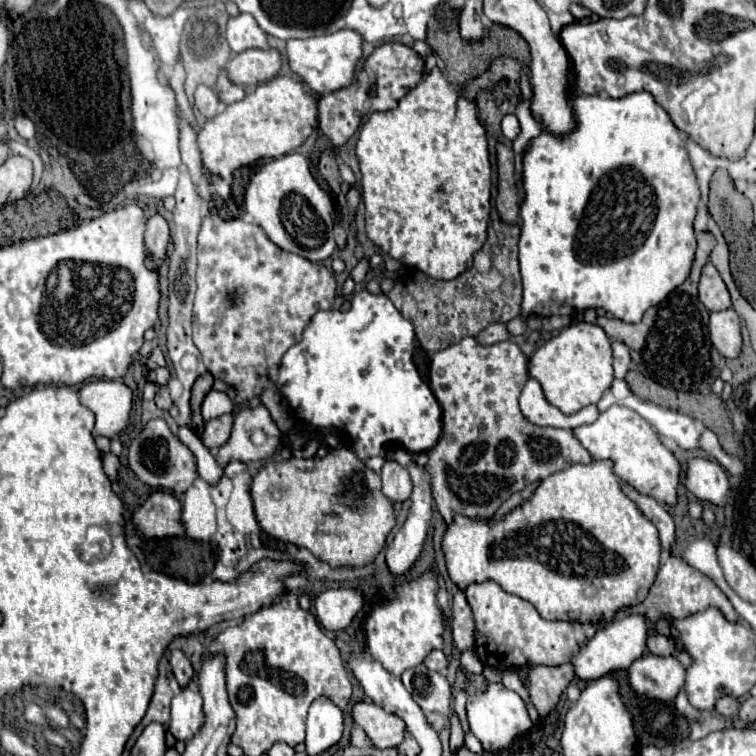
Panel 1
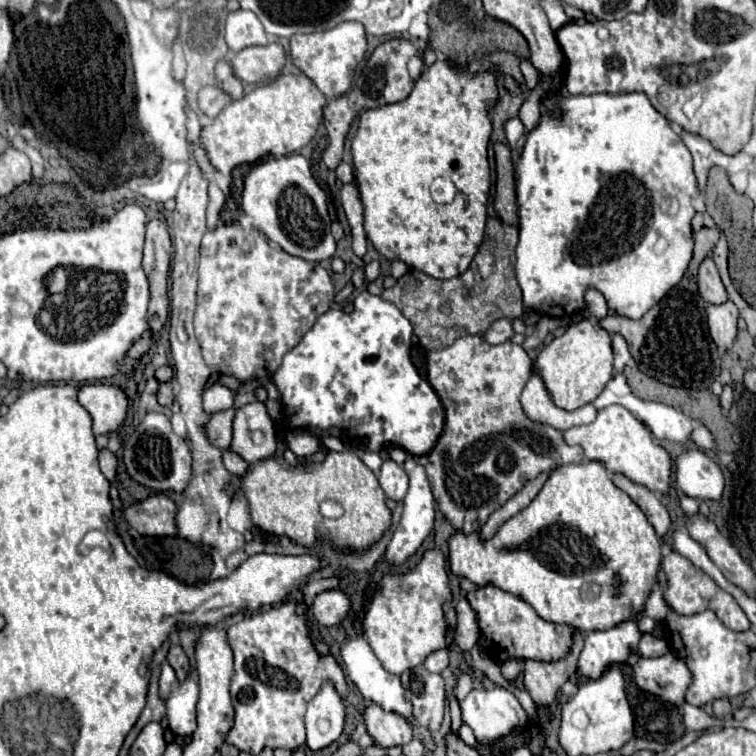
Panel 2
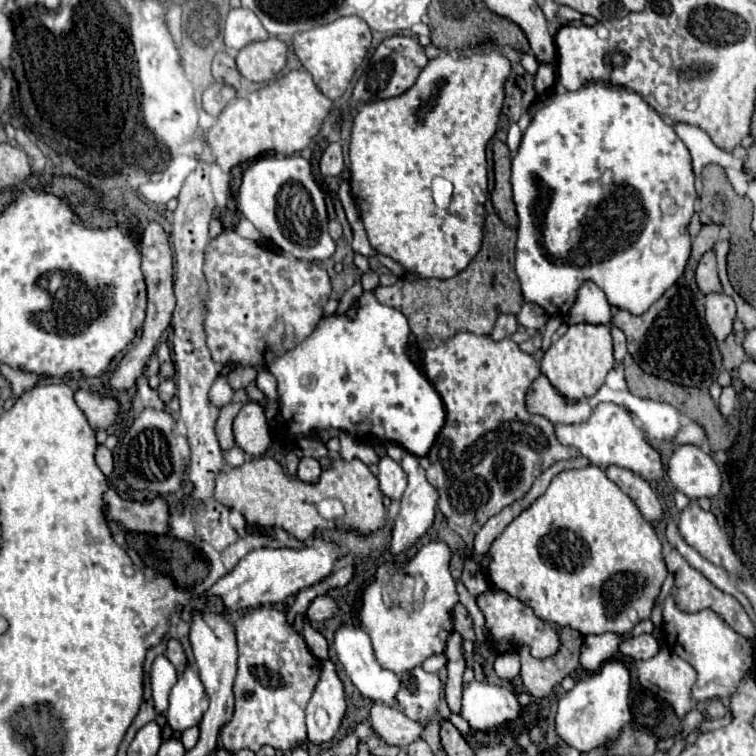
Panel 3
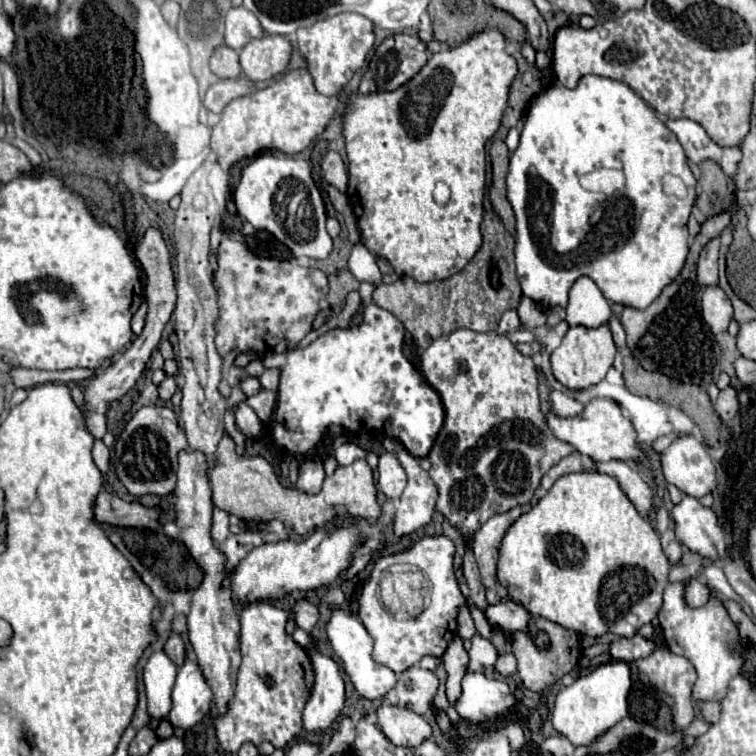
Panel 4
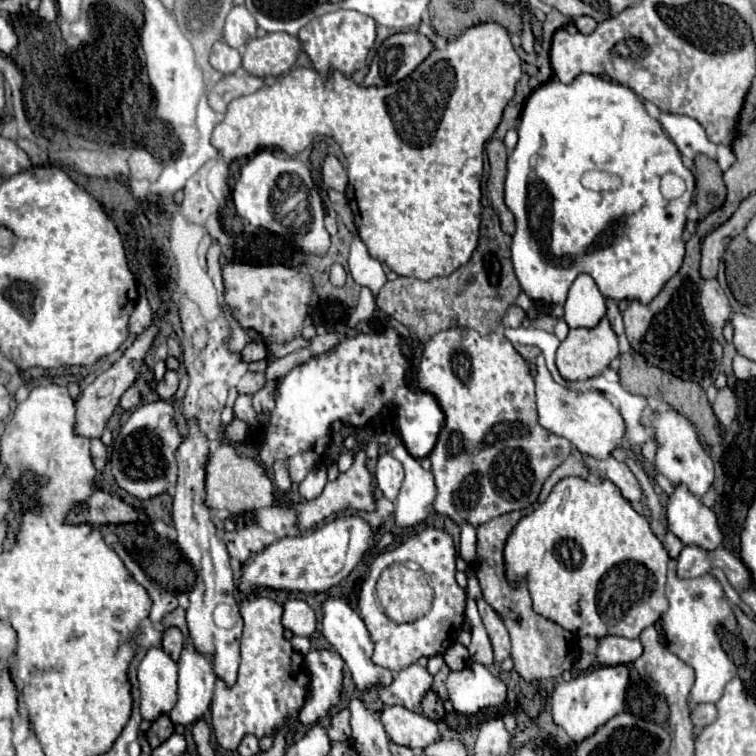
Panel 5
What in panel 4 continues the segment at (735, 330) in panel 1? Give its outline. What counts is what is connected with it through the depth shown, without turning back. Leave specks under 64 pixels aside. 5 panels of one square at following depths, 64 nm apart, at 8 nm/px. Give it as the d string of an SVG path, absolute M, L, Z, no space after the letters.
M716 286L704 288L702 294L702 316L714 334L726 332L732 320L732 302L728 296Z

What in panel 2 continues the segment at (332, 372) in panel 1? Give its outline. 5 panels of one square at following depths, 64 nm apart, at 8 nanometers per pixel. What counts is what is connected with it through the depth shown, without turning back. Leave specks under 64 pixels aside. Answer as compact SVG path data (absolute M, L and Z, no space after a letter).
M360 292L354 298L354 310L350 314L342 312L342 310L328 310L322 316L318 316L316 324L304 334L304 338L300 340L298 346L294 346L290 352L284 354L280 368L274 374L274 384L282 396L282 404L286 408L288 422L292 428L304 428L304 426L316 426L316 428L342 428L348 430L350 436L360 438L366 442L366 448L362 448L364 452L380 452L384 446L392 444L392 446L400 446L406 452L410 452L412 456L424 456L432 450L432 446L436 444L442 428L444 428L444 408L440 404L440 398L436 396L436 392L432 390L432 386L418 374L418 370L414 368L412 360L410 360L410 346L412 346L412 324L402 316L402 312L388 300L380 298L380 296L372 296L370 292Z

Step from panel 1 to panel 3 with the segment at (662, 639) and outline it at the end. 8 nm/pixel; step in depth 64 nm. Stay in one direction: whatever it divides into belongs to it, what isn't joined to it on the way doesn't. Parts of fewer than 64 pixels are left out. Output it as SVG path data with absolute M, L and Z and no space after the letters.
M640 634L640 636L632 636L628 640L624 640L620 644L620 654L630 656L634 660L642 660L642 658L652 658L656 656L656 652L660 650L660 644L656 642L656 638L652 634Z

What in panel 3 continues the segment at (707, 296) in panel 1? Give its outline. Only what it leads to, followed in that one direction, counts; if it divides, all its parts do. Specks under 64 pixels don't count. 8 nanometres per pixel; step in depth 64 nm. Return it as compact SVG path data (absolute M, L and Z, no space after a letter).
M706 252L696 268L696 282L702 294L712 294L712 292L722 292L720 280L718 280L718 270L716 270L716 258L714 252Z

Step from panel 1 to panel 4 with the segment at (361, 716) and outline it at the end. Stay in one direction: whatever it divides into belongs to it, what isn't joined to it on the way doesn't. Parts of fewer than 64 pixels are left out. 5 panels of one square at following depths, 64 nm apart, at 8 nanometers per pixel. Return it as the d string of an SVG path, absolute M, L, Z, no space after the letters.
M386 702L376 710L376 724L394 746L412 748L432 736L432 728L424 716Z

